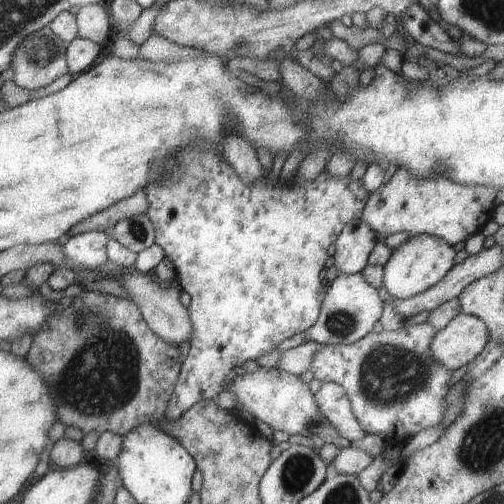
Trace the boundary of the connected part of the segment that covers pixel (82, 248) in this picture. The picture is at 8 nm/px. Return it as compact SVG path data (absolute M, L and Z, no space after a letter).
M88 231L76 235L65 243L69 259L79 268L92 270L108 261L107 244L109 241L107 231Z

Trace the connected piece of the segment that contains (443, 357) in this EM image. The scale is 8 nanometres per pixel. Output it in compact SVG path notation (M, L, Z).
M461 312L436 333L431 349L440 364L454 371L473 361L489 338L488 325L480 317Z

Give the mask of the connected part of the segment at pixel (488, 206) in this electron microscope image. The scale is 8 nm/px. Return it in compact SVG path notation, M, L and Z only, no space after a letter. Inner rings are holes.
M400 167L386 184L380 185L370 193L361 218L377 232L380 239L397 232L408 232L410 235L424 233L443 238L455 245L464 242L468 236L476 232L482 232L486 223L493 219L497 191L497 188L491 186L464 186L446 176L413 177L406 167Z

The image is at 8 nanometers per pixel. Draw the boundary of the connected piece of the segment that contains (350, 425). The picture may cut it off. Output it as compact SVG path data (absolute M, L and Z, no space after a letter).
M334 381L322 383L313 395L320 414L323 414L346 440L352 442L366 434L360 421L354 416L347 392L341 384Z

